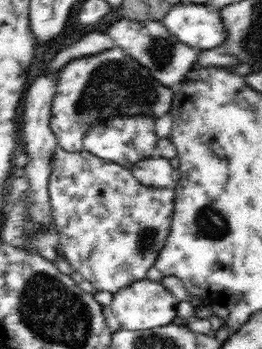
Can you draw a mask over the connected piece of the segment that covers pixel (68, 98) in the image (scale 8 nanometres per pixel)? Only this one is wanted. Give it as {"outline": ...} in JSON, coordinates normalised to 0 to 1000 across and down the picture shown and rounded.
{"outline":[[[458,138],[378,158],[282,169],[221,209],[214,264],[198,292],[191,367],[233,430],[317,430],[317,387],[363,347],[401,347],[427,327],[531,332],[561,327],[615,338],[649,327],[664,301],[668,252],[592,232],[576,206]]]}

